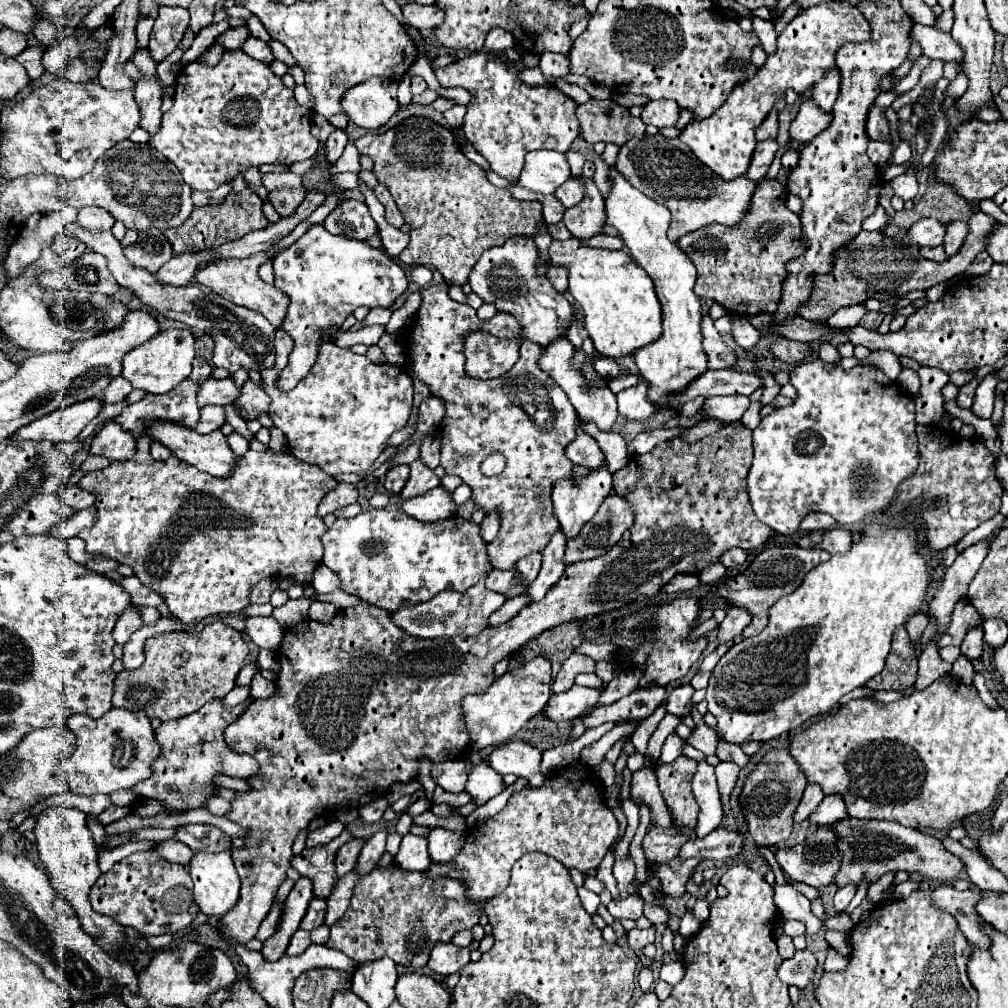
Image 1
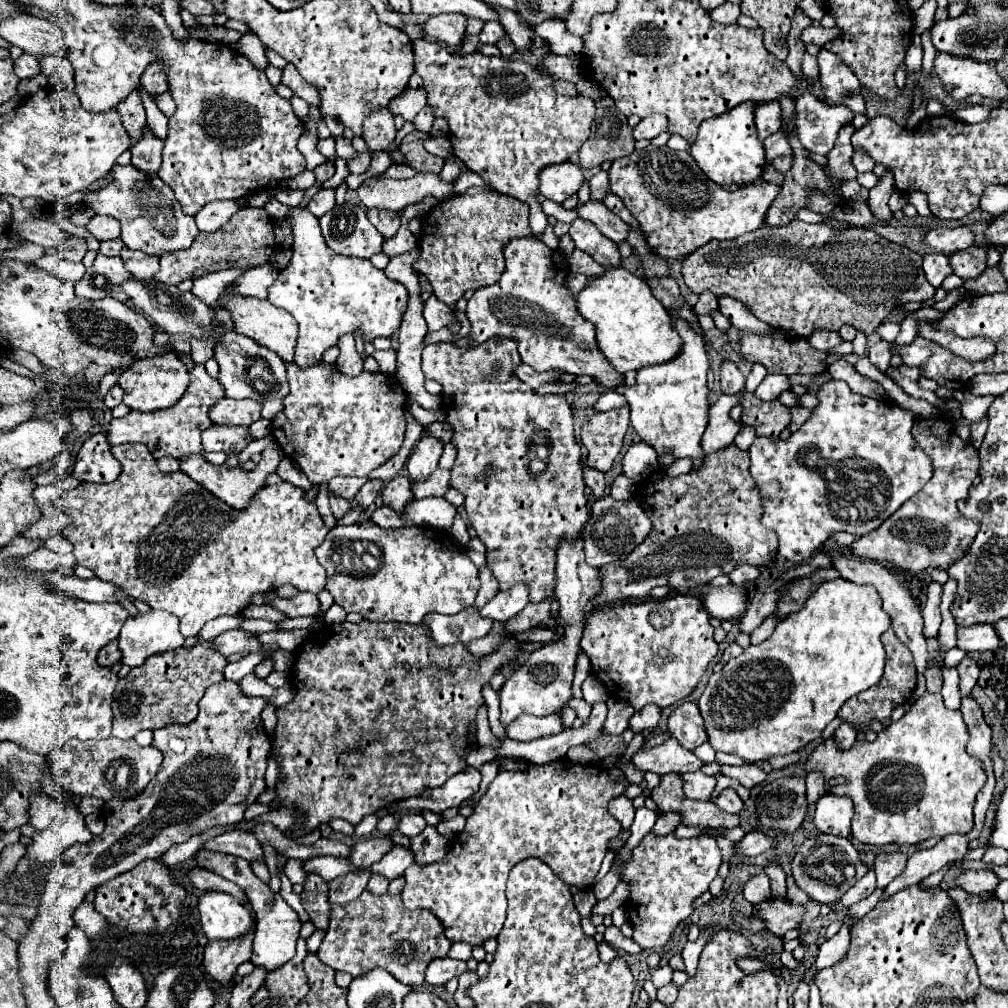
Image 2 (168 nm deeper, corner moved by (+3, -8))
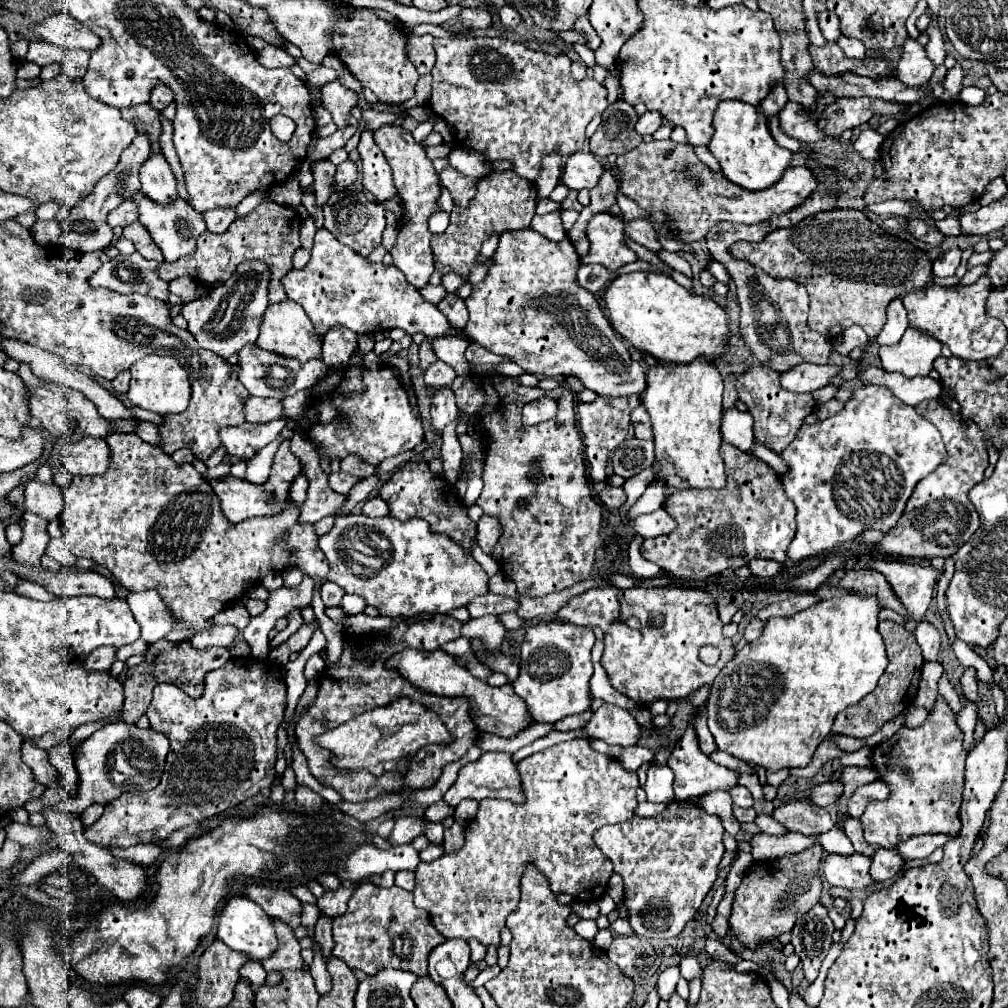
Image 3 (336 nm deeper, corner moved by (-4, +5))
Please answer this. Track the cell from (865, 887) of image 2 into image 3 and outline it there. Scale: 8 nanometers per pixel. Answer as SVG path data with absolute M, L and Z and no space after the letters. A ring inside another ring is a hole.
M879 848L871 856L871 878L875 882L889 880L889 878L897 876L903 866L905 866L905 858L897 850L895 852L883 852L883 848Z

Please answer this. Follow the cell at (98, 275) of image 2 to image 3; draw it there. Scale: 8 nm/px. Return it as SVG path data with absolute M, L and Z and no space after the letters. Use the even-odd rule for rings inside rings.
M137 252L131 256L117 256L105 262L91 282L95 286L103 286L115 290L119 294L147 294L151 298L167 302L169 296L169 282L157 276L157 262L145 260Z

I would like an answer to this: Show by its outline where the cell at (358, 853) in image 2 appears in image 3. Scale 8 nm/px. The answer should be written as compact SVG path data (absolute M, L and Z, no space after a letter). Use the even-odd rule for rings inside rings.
M405 816L395 820L395 828L393 828L393 834L389 836L389 842L393 846L411 844L417 836L423 836L423 834L425 834L425 818Z

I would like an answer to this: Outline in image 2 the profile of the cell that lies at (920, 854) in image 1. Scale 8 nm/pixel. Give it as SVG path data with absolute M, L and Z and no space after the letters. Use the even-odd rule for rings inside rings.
M980 869L980 871L962 871L956 877L956 887L962 887L968 893L984 893L984 891L994 891L996 885L1000 883L998 875L992 869Z

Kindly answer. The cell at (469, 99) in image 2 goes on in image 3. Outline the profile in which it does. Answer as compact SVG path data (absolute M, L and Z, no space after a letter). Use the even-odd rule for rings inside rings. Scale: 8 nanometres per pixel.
M435 38L435 52L437 52L437 62L435 62L433 70L431 70L431 74L433 74L433 92L431 92L431 98L429 98L429 108L455 128L455 140L461 146L481 152L489 162L511 160L513 162L513 170L519 176L523 176L525 180L531 180L531 182L539 176L539 172L541 172L541 158L545 154L551 154L551 152L575 154L585 142L585 128L587 128L587 124L593 120L595 114L601 114L607 108L607 90L605 90L605 86L599 84L593 78L575 80L573 74L571 74L571 60L565 54L551 56L551 54L545 54L545 52L539 52L539 50L531 50L525 44L515 44L515 42L505 40L505 38L467 38L467 40Z

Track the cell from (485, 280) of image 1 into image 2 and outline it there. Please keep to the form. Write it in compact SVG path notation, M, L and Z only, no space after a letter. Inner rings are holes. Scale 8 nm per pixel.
M536 237L508 241L504 259L506 269L502 277L494 285L478 287L468 301L466 315L472 323L472 345L480 345L494 335L504 335L516 341L522 363L532 365L536 371L564 369L564 373L594 375L596 381L610 389L624 383L622 375L614 373L612 365L600 357L594 325L576 313L576 301L566 289L566 275L570 273L566 259Z

